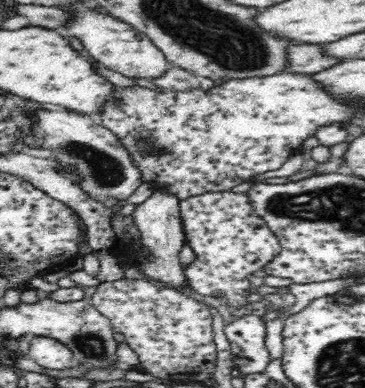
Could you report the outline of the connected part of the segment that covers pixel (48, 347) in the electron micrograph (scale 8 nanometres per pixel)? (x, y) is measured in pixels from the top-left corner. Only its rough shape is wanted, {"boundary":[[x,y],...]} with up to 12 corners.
{"boundary":[[33,337],[27,355],[43,369],[71,368],[62,342]]}

